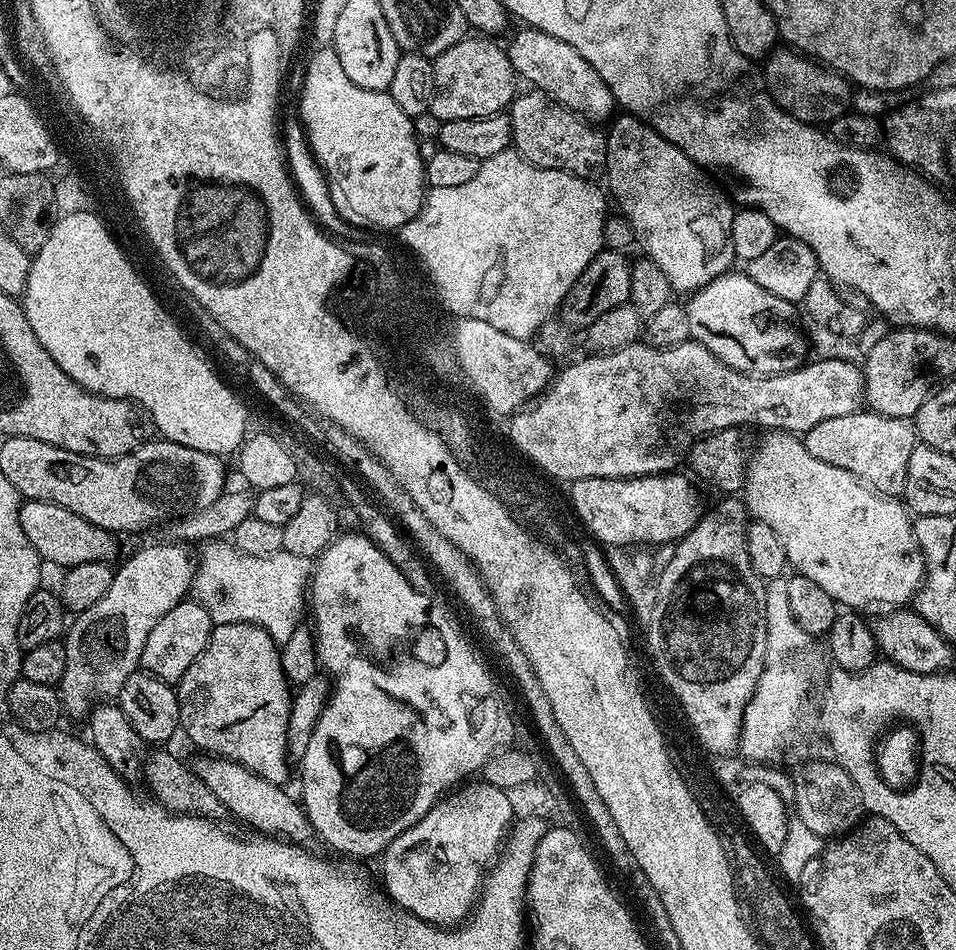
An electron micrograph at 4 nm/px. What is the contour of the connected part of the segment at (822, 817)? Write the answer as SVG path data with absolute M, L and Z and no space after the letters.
M825 758L825 760L812 760L809 764L801 766L800 773L794 776L792 780L790 800L794 805L795 819L800 820L808 829L814 830L814 834L818 834L823 838L839 838L844 833L851 832L862 819L860 791L852 780L851 771L843 763L833 762L828 758Z

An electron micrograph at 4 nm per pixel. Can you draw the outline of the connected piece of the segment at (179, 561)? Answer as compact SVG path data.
M167 543L138 549L121 568L113 571L110 590L90 610L75 613L76 621L67 625L62 637L66 646L66 670L58 691L63 711L74 719L83 721L97 702L119 697L126 678L140 668L142 646L146 646L150 630L192 592L192 580L196 576L193 553L191 556L183 543Z

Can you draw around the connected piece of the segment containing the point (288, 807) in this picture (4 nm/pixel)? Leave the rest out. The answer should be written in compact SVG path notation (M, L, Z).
M211 754L197 755L194 771L202 782L222 802L227 806L229 813L233 817L237 816L244 824L249 824L253 833L261 834L269 838L279 838L285 842L308 846L314 840L312 823L308 820L308 815L304 813L301 801L292 800L292 796L281 785L274 782L266 782L258 774L254 774L246 766L242 766L233 760L225 760L223 756Z

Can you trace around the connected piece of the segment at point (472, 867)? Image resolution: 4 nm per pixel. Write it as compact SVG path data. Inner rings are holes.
M476 782L465 783L463 786L457 787L455 790L441 796L440 799L436 801L435 806L433 806L422 819L414 822L414 826L410 826L402 834L398 834L398 838L394 838L394 842L390 842L390 846L385 848L382 853L382 861L384 860L384 888L388 891L388 893L386 893L387 899L399 909L408 912L411 916L416 916L420 920L425 920L437 926L456 926L468 919L480 895L485 875L501 851L502 845L505 843L506 837L514 823L510 798L505 789L487 782L479 782L480 784L472 783Z

